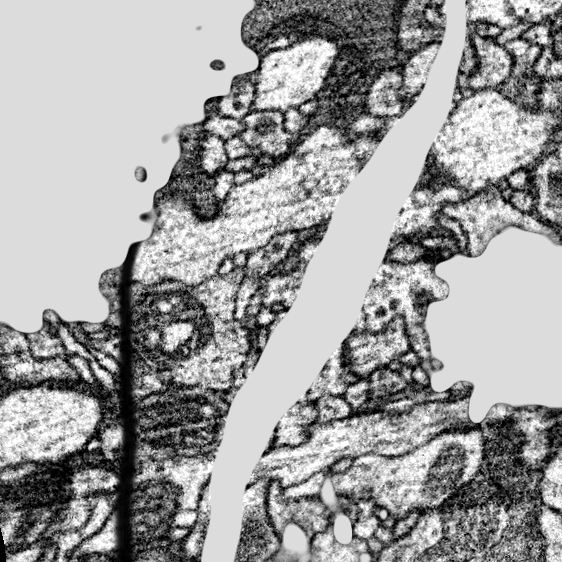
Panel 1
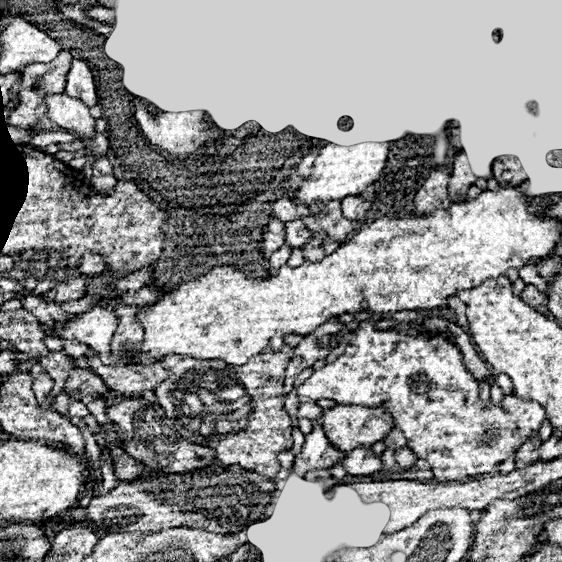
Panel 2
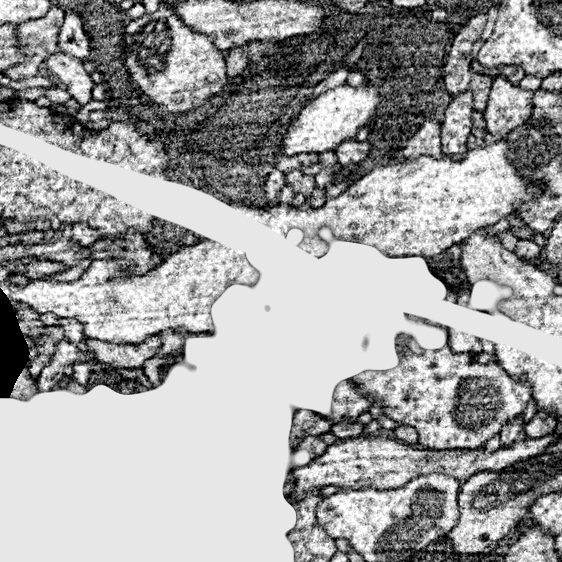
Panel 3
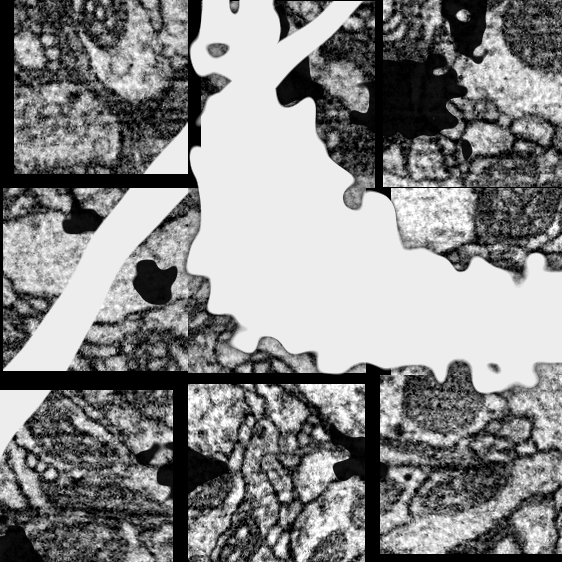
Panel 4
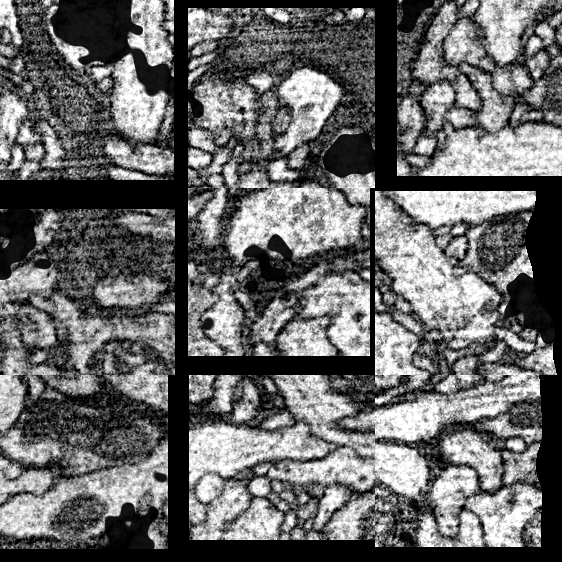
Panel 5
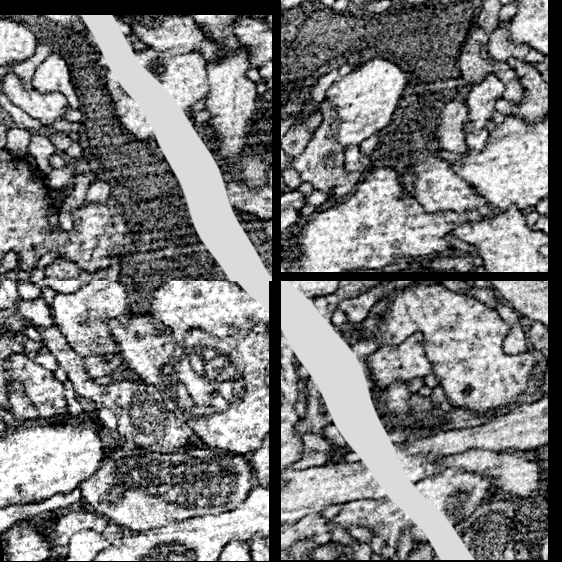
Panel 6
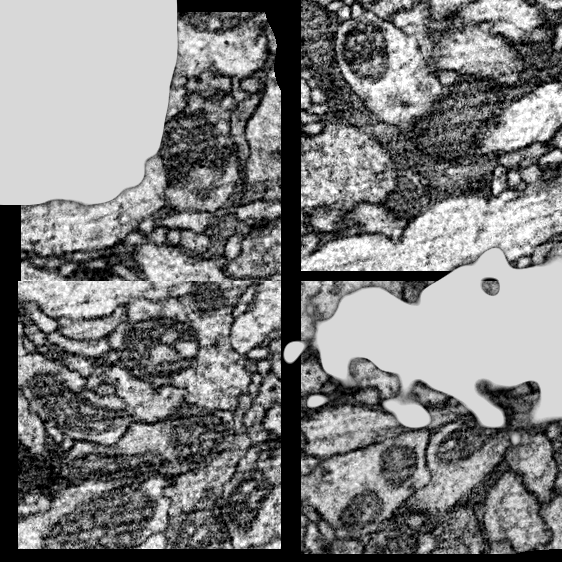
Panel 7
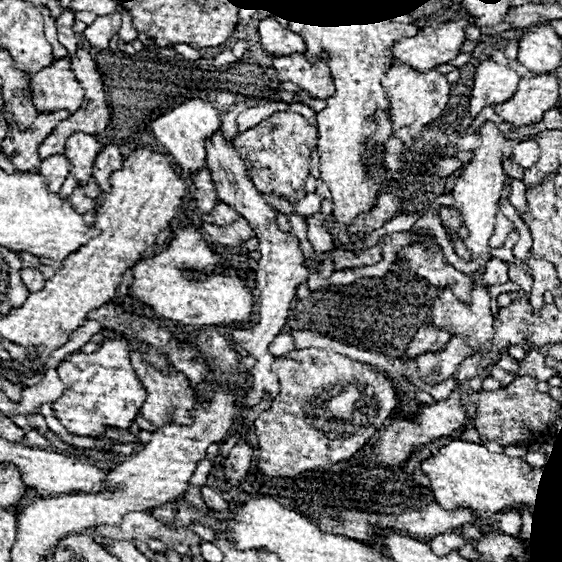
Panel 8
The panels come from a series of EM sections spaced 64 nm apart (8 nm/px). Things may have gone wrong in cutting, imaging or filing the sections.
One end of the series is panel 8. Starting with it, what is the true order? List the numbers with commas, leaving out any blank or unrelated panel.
8, 5, 6, 1, 2, 3, 7, 4

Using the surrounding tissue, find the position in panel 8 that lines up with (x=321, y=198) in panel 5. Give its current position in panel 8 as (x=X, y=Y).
(x=168, y=261)

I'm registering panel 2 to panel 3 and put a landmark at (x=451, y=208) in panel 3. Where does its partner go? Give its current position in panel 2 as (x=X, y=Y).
(x=458, y=257)

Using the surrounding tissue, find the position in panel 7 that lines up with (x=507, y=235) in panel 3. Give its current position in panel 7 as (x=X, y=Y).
(x=171, y=225)

